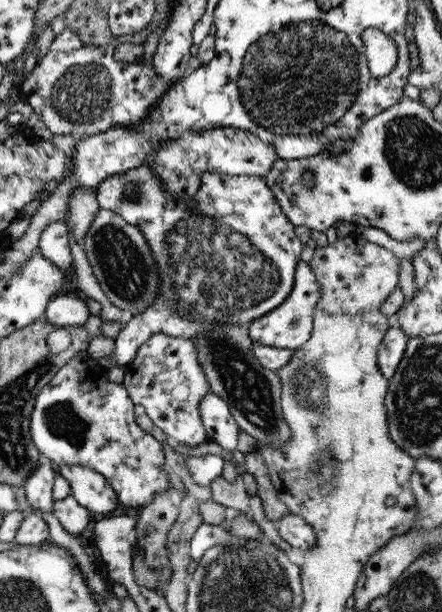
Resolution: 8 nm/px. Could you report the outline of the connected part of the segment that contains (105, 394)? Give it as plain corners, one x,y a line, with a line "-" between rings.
88,352
71,358
35,398
30,420
31,438
40,454
53,460
57,468
63,464
79,464
101,472
115,489
118,502
131,508
149,505
155,494
165,494
171,488
169,475
163,469
166,465
162,442
137,425
134,405
126,388
108,380
105,369

